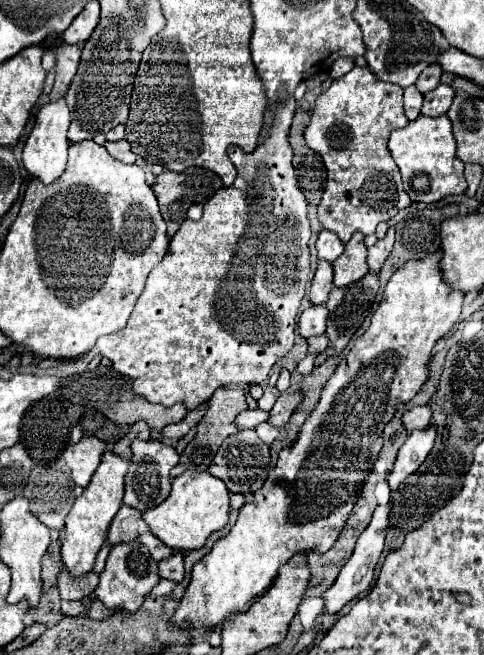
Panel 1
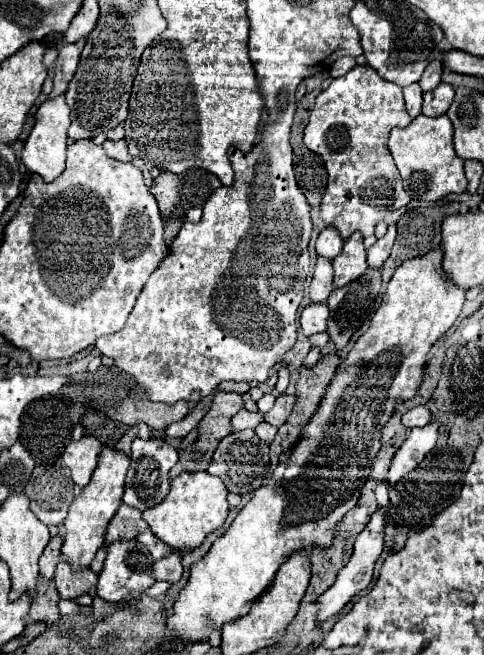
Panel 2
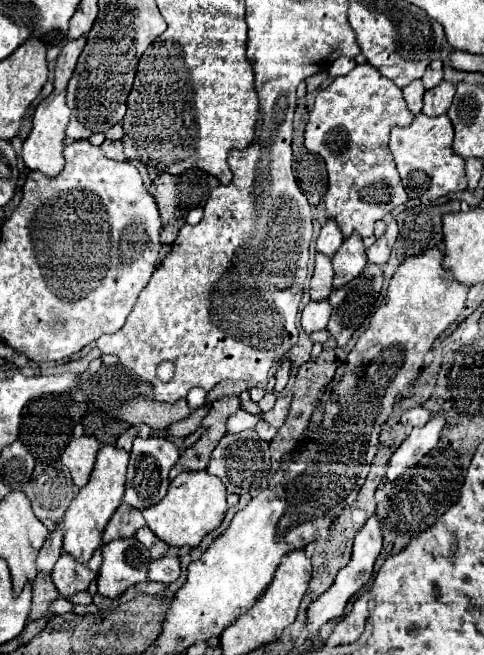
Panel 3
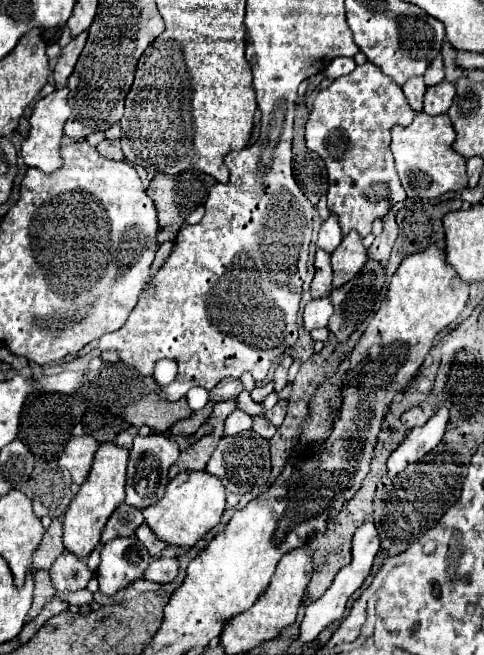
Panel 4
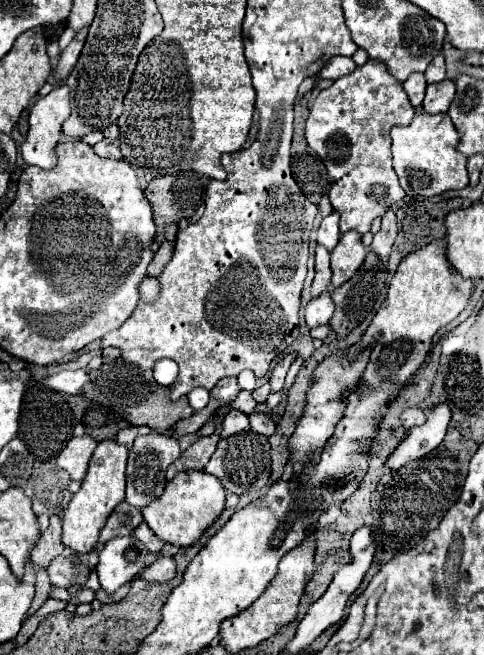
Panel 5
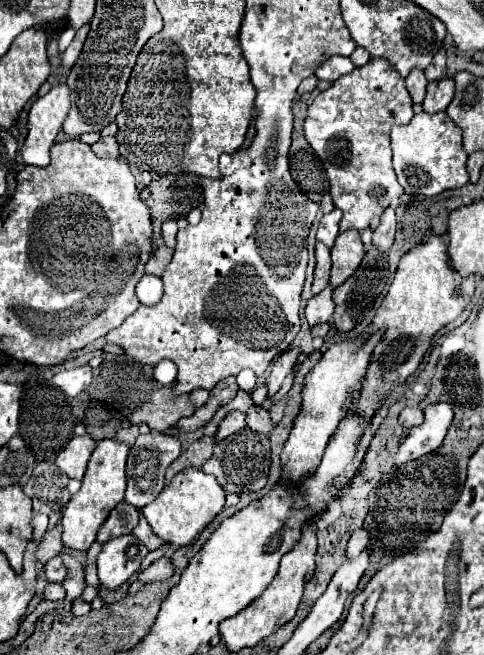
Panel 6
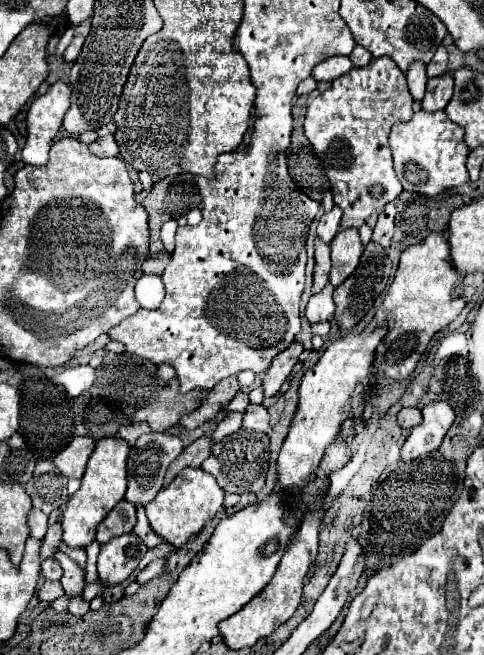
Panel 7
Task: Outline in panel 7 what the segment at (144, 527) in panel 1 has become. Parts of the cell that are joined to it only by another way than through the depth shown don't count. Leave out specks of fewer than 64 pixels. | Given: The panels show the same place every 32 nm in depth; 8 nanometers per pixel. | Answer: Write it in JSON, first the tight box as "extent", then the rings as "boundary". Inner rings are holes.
{"extent":[96,500,136,544],"boundary":[[[122,500],[120,504],[116,504],[116,508],[112,508],[112,512],[100,522],[100,528],[96,532],[96,540],[100,544],[116,538],[116,536],[122,536],[122,534],[128,534],[132,532],[136,524],[136,506],[128,504],[126,500]]]}

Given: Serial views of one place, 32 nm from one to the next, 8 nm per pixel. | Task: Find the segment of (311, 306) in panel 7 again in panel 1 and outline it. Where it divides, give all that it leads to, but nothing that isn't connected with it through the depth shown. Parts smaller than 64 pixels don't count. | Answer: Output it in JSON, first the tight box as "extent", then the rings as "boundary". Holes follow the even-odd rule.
{"extent":[298,306,328,338],"boundary":[[[310,306],[302,312],[300,324],[298,324],[298,334],[304,338],[310,336],[322,336],[326,330],[326,316],[328,310],[324,306]]]}

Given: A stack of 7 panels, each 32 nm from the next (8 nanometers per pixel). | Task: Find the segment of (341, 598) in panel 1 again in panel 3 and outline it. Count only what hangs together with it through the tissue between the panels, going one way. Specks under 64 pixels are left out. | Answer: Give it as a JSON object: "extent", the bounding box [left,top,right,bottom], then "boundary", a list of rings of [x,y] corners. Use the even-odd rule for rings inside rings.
{"extent":[308,516,382,634],"boundary":[[[370,516],[370,520],[364,524],[364,528],[356,534],[350,562],[338,572],[334,584],[318,600],[314,600],[310,604],[310,610],[308,610],[308,626],[310,626],[310,630],[308,630],[308,634],[316,634],[322,624],[326,624],[332,618],[342,616],[348,600],[370,582],[372,570],[374,570],[374,562],[376,562],[380,550],[382,550],[382,522],[380,522],[378,516]]]}

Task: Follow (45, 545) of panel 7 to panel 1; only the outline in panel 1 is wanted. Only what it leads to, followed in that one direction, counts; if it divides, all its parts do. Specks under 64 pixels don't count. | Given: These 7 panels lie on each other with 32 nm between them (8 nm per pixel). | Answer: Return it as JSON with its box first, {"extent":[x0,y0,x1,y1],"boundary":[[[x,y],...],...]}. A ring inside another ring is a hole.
{"extent":[42,542,62,590],"boundary":[[[52,542],[50,548],[48,548],[48,554],[46,554],[44,560],[42,560],[42,580],[44,580],[44,588],[46,588],[46,590],[56,584],[60,572],[62,572],[60,542]]]}

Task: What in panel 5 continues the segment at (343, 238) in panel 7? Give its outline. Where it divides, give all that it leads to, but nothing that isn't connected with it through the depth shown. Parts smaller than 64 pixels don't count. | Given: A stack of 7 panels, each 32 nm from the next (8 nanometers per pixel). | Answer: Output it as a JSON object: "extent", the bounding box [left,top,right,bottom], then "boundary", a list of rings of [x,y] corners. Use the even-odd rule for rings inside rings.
{"extent":[332,232,368,286],"boundary":[[[346,232],[340,238],[336,250],[332,250],[332,286],[342,286],[348,282],[356,270],[362,266],[368,248],[364,248],[362,238],[358,232]]]}

